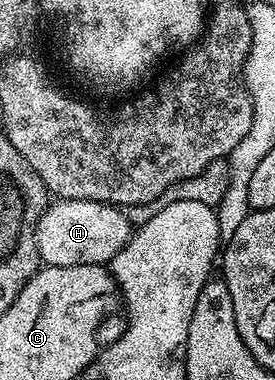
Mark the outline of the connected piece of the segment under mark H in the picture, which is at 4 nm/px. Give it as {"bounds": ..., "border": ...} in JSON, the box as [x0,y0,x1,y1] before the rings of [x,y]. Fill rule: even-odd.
{"bounds":[36,198,132,266],"border":[[[58,198],[47,205],[46,211],[40,216],[36,228],[36,244],[39,259],[48,266],[79,266],[80,264],[96,264],[101,266],[109,263],[111,258],[128,244],[132,233],[132,223],[119,207],[110,206],[107,202],[92,200],[76,200],[75,198]]]}

